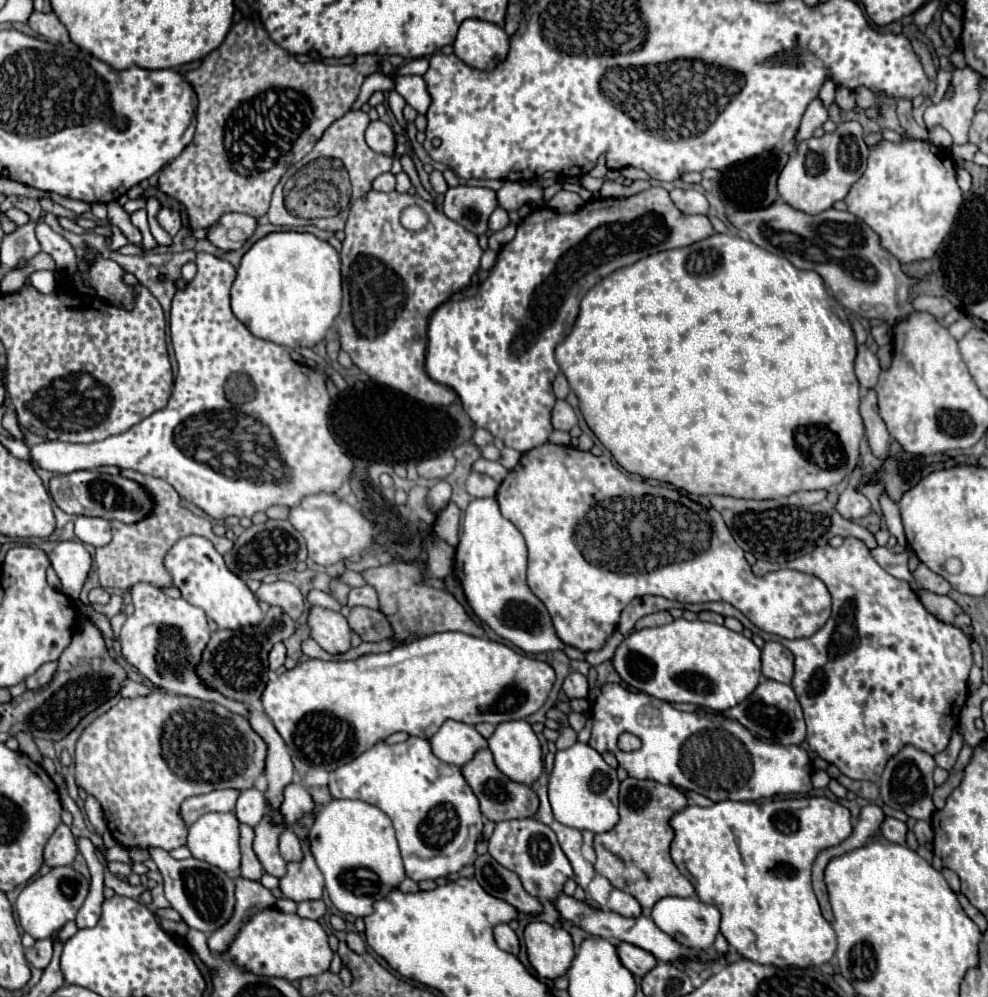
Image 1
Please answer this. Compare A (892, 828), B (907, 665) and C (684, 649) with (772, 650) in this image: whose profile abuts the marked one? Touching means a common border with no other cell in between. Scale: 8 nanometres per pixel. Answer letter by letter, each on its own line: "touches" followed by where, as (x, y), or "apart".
A: apart
B: touches (790, 652)
C: touches (761, 664)

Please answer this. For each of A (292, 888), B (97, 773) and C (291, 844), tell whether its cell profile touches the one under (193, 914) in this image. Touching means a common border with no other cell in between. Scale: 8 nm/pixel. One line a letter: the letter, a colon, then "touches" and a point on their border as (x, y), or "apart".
A: apart
B: touches (160, 848)
C: apart

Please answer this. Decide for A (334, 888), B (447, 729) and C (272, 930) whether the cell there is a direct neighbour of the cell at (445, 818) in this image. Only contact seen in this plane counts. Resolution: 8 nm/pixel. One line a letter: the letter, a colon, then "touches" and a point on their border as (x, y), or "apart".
A: touches (388, 818)
B: touches (439, 758)
C: apart

